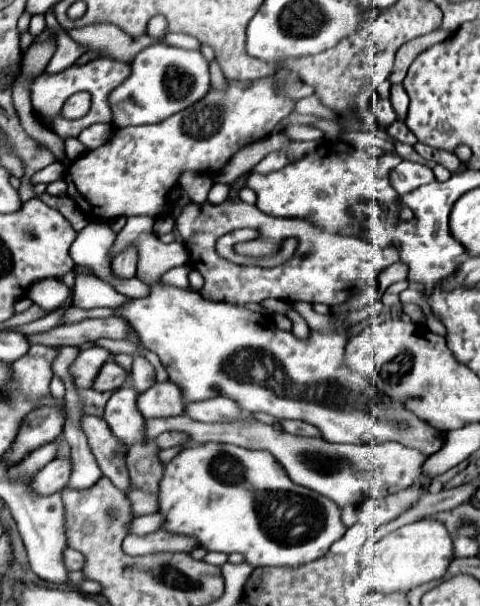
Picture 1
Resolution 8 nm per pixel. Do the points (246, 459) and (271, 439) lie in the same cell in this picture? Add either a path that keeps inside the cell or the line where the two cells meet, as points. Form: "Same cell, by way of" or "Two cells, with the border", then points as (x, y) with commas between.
Two cells, with the border (195, 443), (216, 442), (234, 444), (235, 446), (242, 446), (243, 448), (253, 450), (268, 450), (285, 467), (289, 478), (295, 484), (301, 486)

